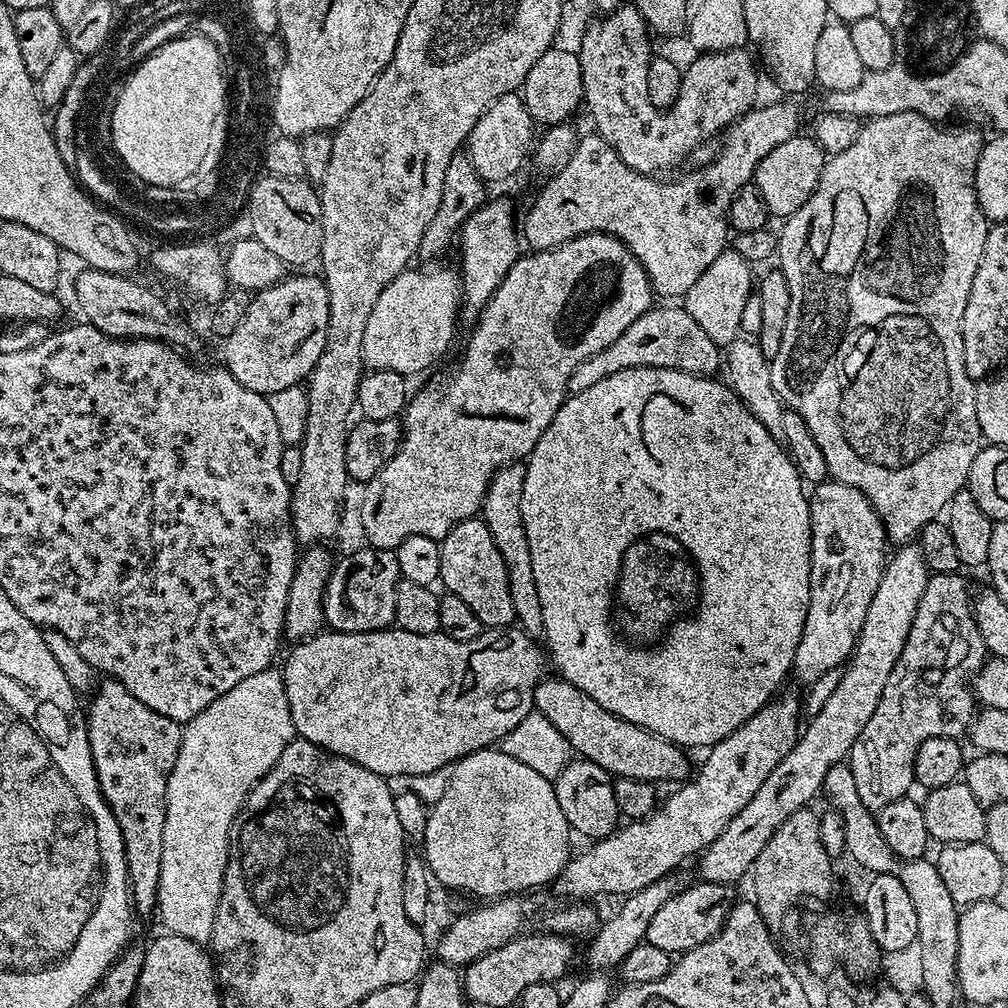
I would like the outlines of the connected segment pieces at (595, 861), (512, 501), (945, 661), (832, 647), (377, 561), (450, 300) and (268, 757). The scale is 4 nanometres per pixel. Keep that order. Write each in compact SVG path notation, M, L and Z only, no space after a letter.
M782 696L759 708L738 730L707 749L708 757L700 773L683 781L677 787L680 789L655 812L597 839L581 856L573 855L554 881L557 894L565 896L568 902L588 902L591 896L625 898L659 879L671 877L683 860L699 857L730 826L734 814L739 814L746 802L762 790L762 782L770 778L770 770L794 750L800 739L801 697Z
M513 462L500 468L484 496L482 519L490 530L490 538L498 546L498 552L506 562L506 572L510 578L510 598L514 601L515 623L533 638L544 635L542 622L542 602L538 599L538 585L534 583L534 565L530 559L530 542L526 542L526 526L522 522L522 486L526 486L526 467Z
M950 572L929 575L906 646L894 670L890 670L882 698L878 698L878 710L870 714L870 722L862 726L862 734L852 744L850 765L858 796L872 813L911 793L908 791L914 788L916 778L914 758L926 738L963 737L977 711L970 677L983 667L986 649L974 622L972 596L962 577Z
M829 478L811 489L808 509L812 531L810 606L792 663L794 676L804 686L852 655L886 563L884 524L862 490Z
M365 546L356 553L341 555L324 587L324 624L333 632L381 632L383 628L393 627L396 623L394 601L398 598L400 579L398 558L393 549Z
M432 262L429 263L427 266L420 266L424 268L416 268L417 266L409 266L405 268L404 272L402 274L398 274L398 278L394 278L394 282L390 282L390 286L386 286L386 290L382 290L382 294L378 294L378 302L374 302L374 306L370 310L370 319L366 321L366 334L362 334L362 358L364 359L365 365L369 369L372 370L394 370L395 372L402 372L405 374L411 374L411 372L420 372L423 370L423 368L428 368L431 366L432 363L435 362L435 360L440 360L443 358L444 355L448 352L448 347L452 344L452 335L456 332L456 324L458 325L458 313L460 311L460 274L459 271L455 267L447 268L446 265L444 265L444 262Z
M269 666L263 668L258 674L254 674L242 682L238 682L238 686L234 686L234 690L226 690L226 694L222 694L217 700L210 702L210 706L206 706L206 710L202 710L194 719L187 721L183 733L184 737L180 743L178 758L174 762L174 770L168 779L166 826L162 830L162 874L158 878L156 907L158 909L158 916L164 919L164 924L168 927L165 929L171 935L190 938L195 944L207 945L212 938L214 918L218 910L222 886L224 885L224 875L226 874L226 866L228 865L228 839L230 838L232 823L236 821L236 816L240 813L240 807L242 807L245 798L250 794L250 790L276 765L278 758L282 758L282 750L286 750L286 746L296 736L296 727L290 718L290 706L286 698L286 690L284 689L283 671L279 667Z

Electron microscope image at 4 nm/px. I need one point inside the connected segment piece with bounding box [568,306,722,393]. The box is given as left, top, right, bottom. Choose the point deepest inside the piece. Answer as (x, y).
(663, 337)

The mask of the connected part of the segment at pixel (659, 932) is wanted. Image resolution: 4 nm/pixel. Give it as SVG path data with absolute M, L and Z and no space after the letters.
M707 882L695 883L689 888L681 887L675 891L672 897L663 903L662 907L655 913L645 932L644 940L647 944L658 946L658 950L683 954L720 933L724 919L728 916L728 909L734 903L733 897L728 897L729 885Z

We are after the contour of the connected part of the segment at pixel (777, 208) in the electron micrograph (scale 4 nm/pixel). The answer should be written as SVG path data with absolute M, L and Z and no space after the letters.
M804 135L786 138L782 146L774 146L774 150L770 150L770 154L766 154L766 158L762 158L756 167L754 183L773 217L787 218L794 215L818 186L818 178L826 163L826 153L816 139Z

